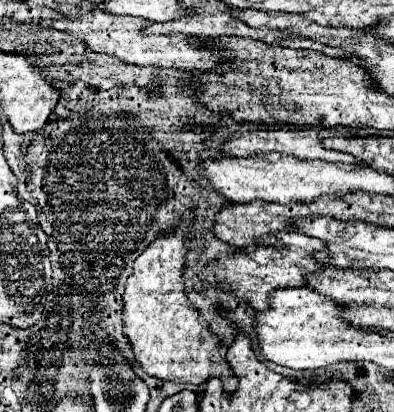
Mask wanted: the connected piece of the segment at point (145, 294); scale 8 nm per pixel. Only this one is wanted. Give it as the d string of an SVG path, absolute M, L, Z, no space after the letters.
M193 211L185 213L175 233L163 235L147 247L135 261L133 275L127 279L123 293L123 333L133 347L135 361L151 377L175 383L201 385L211 377L223 381L223 391L231 395L237 387L237 377L227 365L225 353L215 335L209 333L201 313L189 307L183 291L183 261L187 253L187 235L191 233Z

